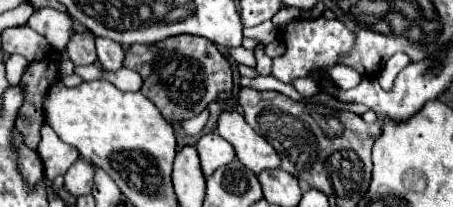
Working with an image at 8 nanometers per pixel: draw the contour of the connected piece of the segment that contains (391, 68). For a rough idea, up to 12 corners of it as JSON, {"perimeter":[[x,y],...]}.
{"perimeter":[[395,53],[379,75],[385,91],[393,89],[395,77],[411,63],[405,53]]}

